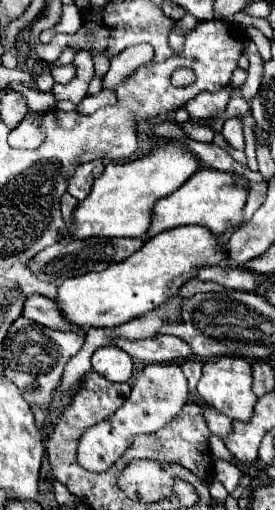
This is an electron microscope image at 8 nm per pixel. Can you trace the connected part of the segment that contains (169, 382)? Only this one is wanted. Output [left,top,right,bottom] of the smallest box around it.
[78,363,188,473]

